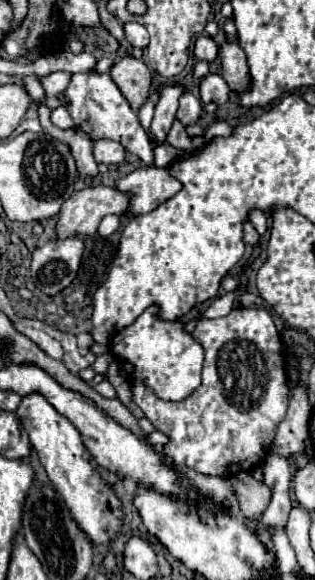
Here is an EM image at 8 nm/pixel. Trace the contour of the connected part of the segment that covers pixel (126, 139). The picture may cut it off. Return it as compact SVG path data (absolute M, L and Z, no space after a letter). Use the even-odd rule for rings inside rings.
M86 72L86 74L74 74L70 80L70 86L66 88L66 100L68 100L68 112L72 114L76 126L84 130L92 140L116 140L120 142L128 152L138 156L144 164L152 164L152 144L144 132L144 128L138 122L138 114L130 108L110 74L100 72Z

